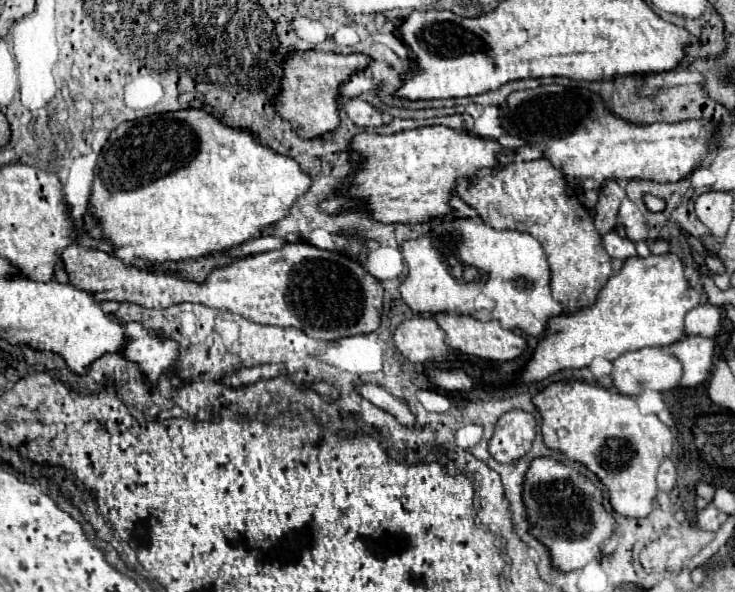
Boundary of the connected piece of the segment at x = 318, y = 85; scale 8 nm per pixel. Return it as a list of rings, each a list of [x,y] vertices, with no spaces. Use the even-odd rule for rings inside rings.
[[[300,51],[294,53],[284,63],[284,81],[282,93],[276,97],[276,111],[296,129],[302,139],[320,139],[326,133],[332,133],[340,125],[338,117],[338,99],[340,85],[344,85],[352,73],[366,69],[372,63],[368,55],[336,55],[324,51]]]

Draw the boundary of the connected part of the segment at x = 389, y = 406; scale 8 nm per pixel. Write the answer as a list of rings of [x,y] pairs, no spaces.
[[[372,383],[360,385],[360,387],[358,387],[358,393],[360,393],[364,399],[368,399],[370,403],[374,403],[376,407],[380,407],[380,409],[392,413],[402,425],[414,427],[414,421],[416,421],[416,419],[414,419],[414,415],[410,413],[408,405],[406,405],[402,399],[390,395],[390,393],[388,393],[386,389],[382,389],[380,385],[372,385]]]

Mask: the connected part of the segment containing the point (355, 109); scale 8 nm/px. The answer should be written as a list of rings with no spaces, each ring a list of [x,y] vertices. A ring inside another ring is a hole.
[[[360,97],[348,99],[344,103],[344,111],[348,113],[348,117],[358,125],[358,127],[380,127],[384,125],[382,119],[382,111],[370,103],[366,103]]]

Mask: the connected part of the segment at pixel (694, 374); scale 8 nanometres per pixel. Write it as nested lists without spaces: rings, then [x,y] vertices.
[[[690,335],[684,341],[678,341],[664,349],[680,357],[684,365],[682,387],[695,387],[700,385],[712,371],[716,361],[716,341],[700,335]]]

